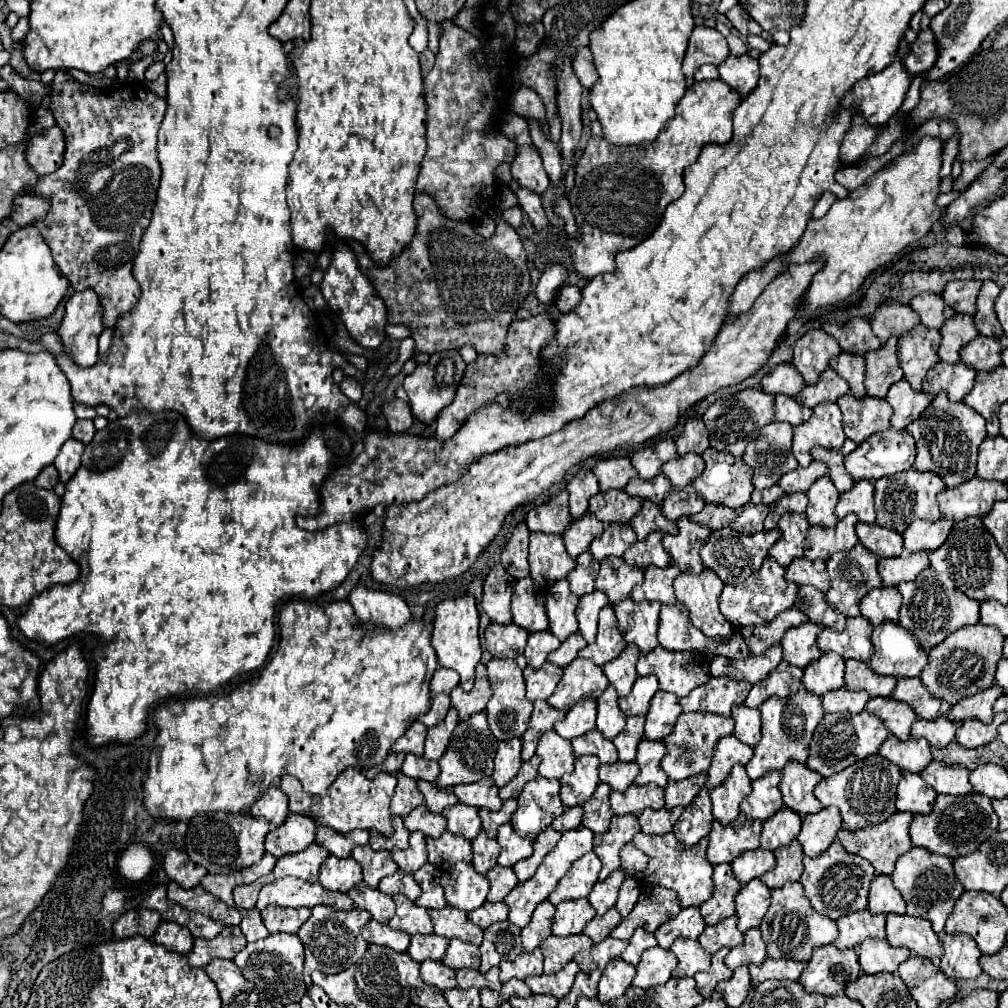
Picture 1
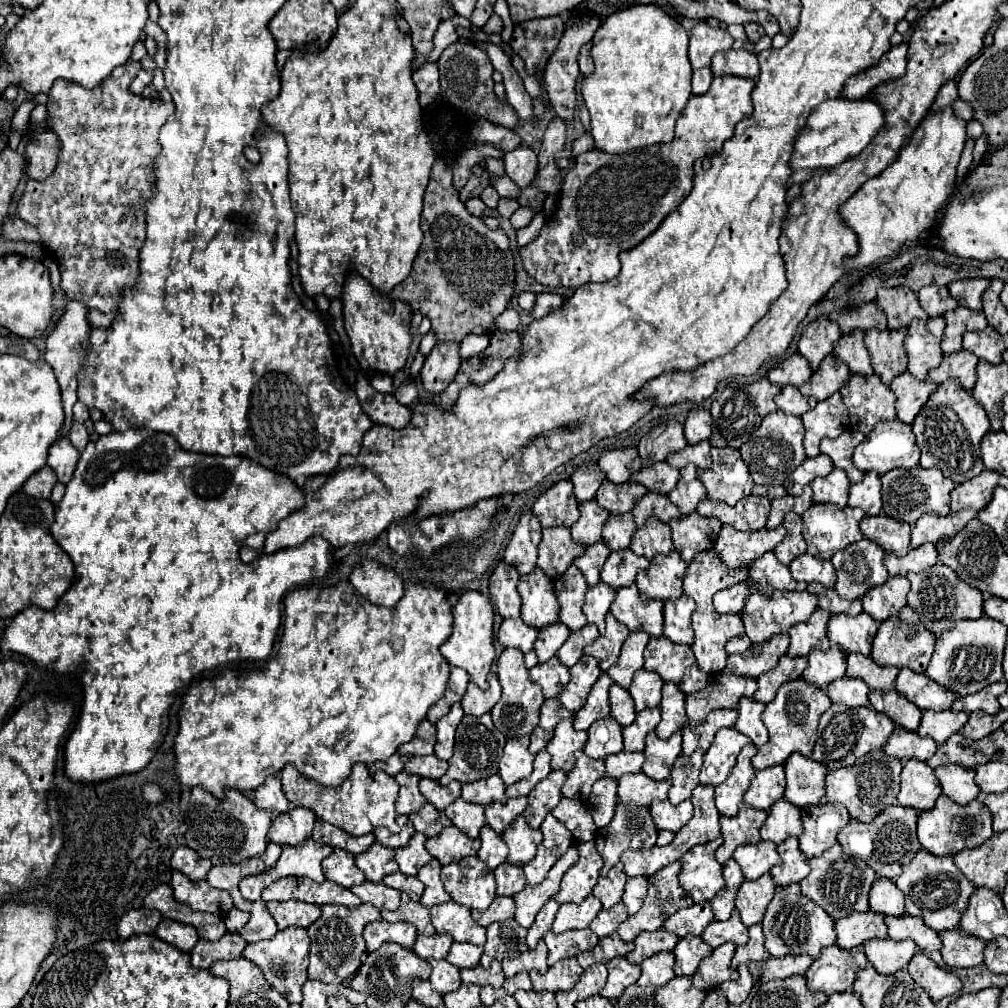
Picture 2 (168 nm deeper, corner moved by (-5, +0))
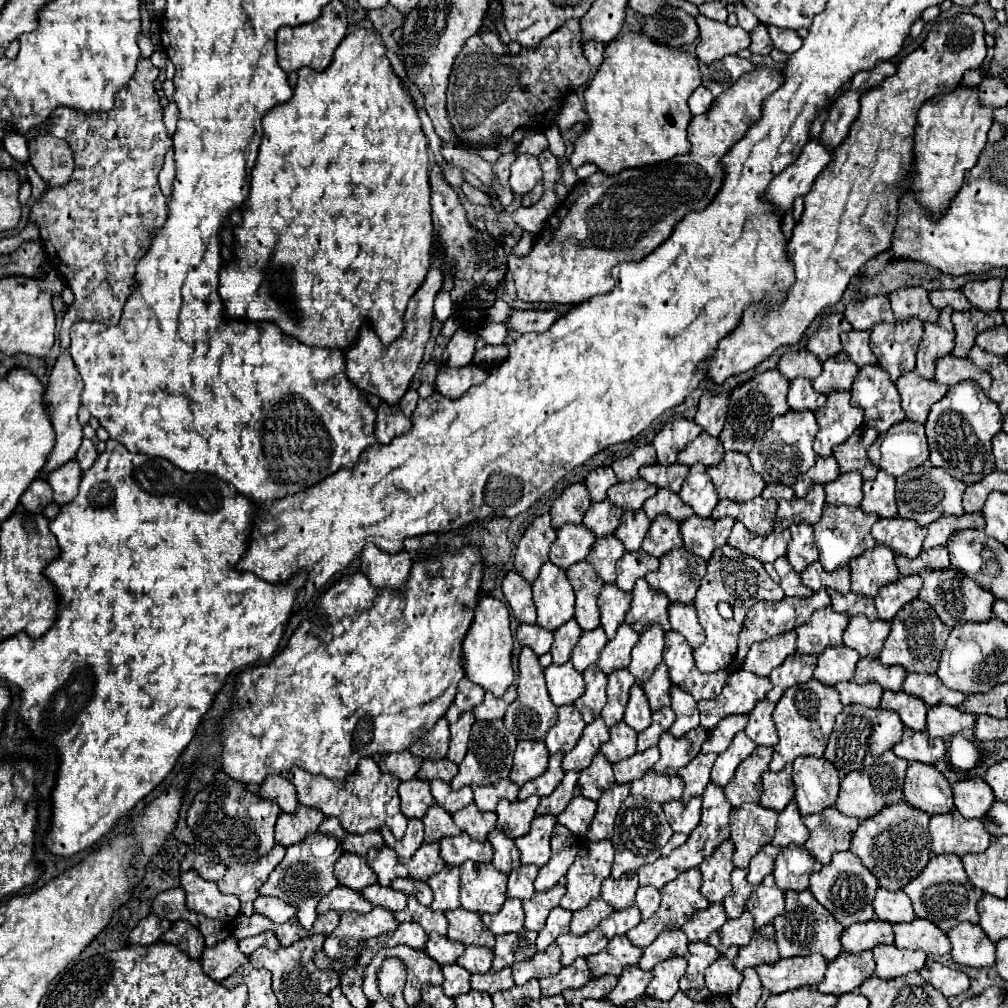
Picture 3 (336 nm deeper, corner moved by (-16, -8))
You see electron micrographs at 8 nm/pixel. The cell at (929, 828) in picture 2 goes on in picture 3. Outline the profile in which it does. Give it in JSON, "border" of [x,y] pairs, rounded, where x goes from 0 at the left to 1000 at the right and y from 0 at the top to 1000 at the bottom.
{"border":[[[950,804],[923,812],[925,845],[929,847],[970,847],[982,839],[982,827],[972,813],[960,813]]]}

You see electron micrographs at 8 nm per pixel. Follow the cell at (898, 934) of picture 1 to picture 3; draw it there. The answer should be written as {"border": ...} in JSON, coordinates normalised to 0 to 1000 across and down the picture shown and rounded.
{"border":[[[905,913],[903,917],[887,917],[887,937],[899,942],[917,942],[919,946],[937,948],[942,944],[940,929],[921,913]]]}

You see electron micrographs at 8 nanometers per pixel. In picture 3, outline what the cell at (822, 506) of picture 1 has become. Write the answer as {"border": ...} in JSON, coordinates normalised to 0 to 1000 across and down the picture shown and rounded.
{"border":[[[839,468],[839,470],[833,470],[833,474],[821,478],[817,482],[819,486],[819,498],[825,500],[825,502],[833,502],[833,500],[839,500],[839,502],[853,502],[855,498],[855,472],[853,468]]]}

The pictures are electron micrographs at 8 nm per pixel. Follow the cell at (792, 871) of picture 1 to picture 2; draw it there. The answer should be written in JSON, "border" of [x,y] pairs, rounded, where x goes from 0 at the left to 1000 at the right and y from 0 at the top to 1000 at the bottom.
{"border":[[[781,831],[777,837],[771,839],[775,857],[767,859],[763,865],[771,879],[783,879],[787,875],[795,875],[803,867],[801,849],[793,843],[791,831]]]}

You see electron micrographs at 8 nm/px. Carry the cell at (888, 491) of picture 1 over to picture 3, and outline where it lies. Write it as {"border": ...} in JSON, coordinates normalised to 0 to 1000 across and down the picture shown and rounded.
{"border":[[[923,458],[917,462],[911,462],[909,466],[903,466],[901,470],[889,474],[889,498],[891,508],[895,514],[909,516],[913,522],[921,522],[923,518],[929,518],[935,512],[952,512],[956,510],[954,504],[954,490],[958,486],[958,480],[944,474],[938,466],[927,464]]]}

